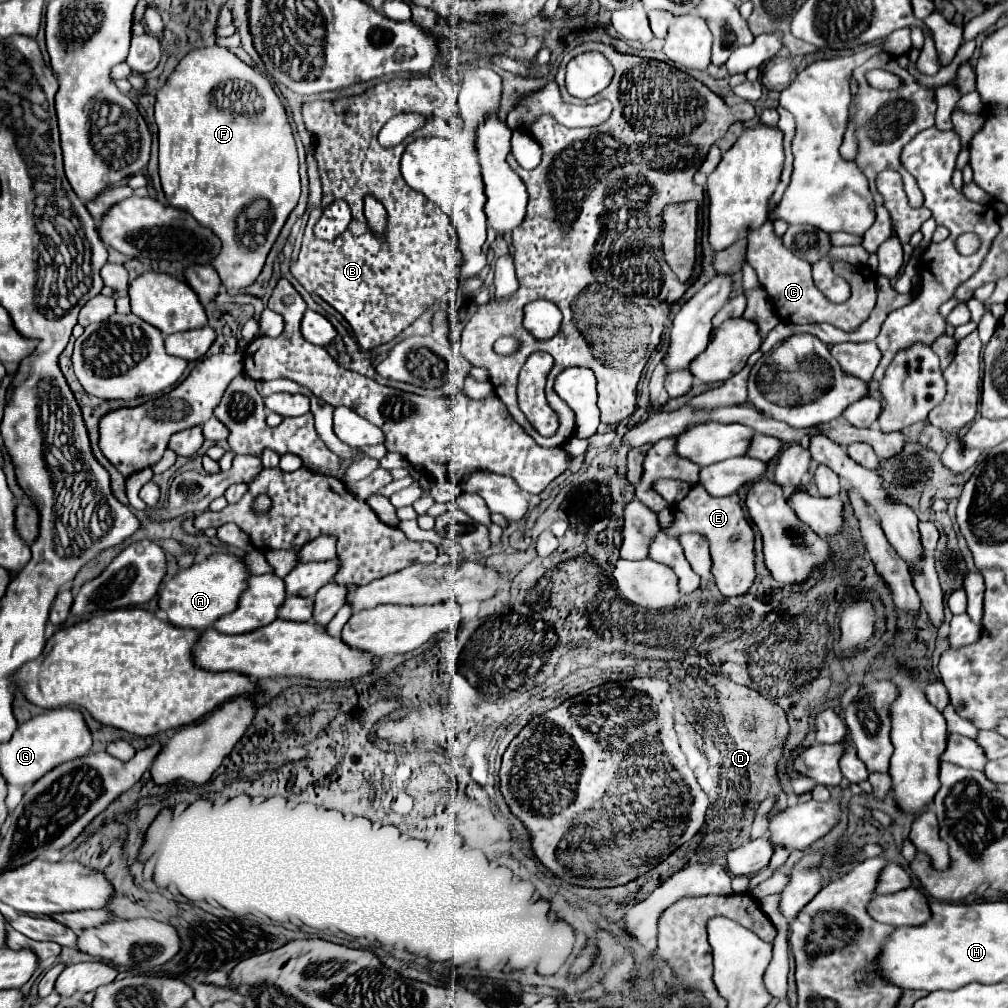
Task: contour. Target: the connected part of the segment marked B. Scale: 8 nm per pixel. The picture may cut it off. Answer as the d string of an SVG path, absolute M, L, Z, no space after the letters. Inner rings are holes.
M436 64L430 75L390 73L370 81L354 83L344 89L334 89L334 101L310 101L302 105L304 125L312 133L314 145L316 145L314 159L318 163L318 173L322 181L322 201L320 201L320 207L310 213L300 255L298 255L298 261L290 265L290 273L298 279L298 283L308 293L322 297L348 321L348 325L356 335L360 351L364 353L396 339L408 325L412 325L422 313L432 308L436 301L442 301L442 297L450 289L456 289L460 249L458 249L458 237L454 231L454 221L452 217L448 217L444 209L428 201L422 193L408 187L408 183L402 179L402 173L400 173L400 157L406 145L416 137L436 139L436 147L440 145L440 137L446 137L445 133L448 133L447 112L459 110L457 99L460 83L460 69L448 69L445 64ZM402 113L424 113L424 126L414 131L410 137L406 137L400 145L392 149L384 149L378 143L378 131L384 127L388 119ZM366 195L374 195L388 213L386 237L376 237L372 231L368 231L368 223L364 217ZM336 199L344 199L350 205L352 221L350 221L350 227L340 237L336 237L334 241L322 241L314 235L314 225L320 219L324 205L330 205Z

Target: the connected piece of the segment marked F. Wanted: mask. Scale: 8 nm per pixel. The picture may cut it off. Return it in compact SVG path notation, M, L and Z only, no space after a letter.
M212 46L194 49L179 62L156 93L154 115L160 141L158 173L168 203L190 213L202 227L210 227L218 235L222 251L210 265L218 271L226 291L246 291L260 275L280 229L300 199L296 143L278 95L262 73L248 67L232 51Z

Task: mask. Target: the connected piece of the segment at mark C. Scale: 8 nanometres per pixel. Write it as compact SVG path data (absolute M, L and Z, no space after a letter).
M766 221L758 231L748 235L748 251L746 261L756 269L758 281L766 289L776 315L782 321L790 323L830 323L846 333L856 331L872 313L876 305L876 273L868 265L850 265L846 261L834 261L832 269L836 275L846 279L852 287L852 297L846 303L834 305L830 303L812 281L812 265L804 259L798 259L792 251L782 245L782 239L774 235L772 221Z

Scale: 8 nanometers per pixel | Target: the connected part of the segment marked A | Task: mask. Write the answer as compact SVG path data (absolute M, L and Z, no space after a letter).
M226 553L210 555L200 563L194 563L192 567L182 569L178 575L166 581L160 589L158 607L166 611L168 623L172 623L174 627L202 631L210 627L218 617L236 609L238 597L246 589L246 579L248 579L248 573L240 557L226 555Z

